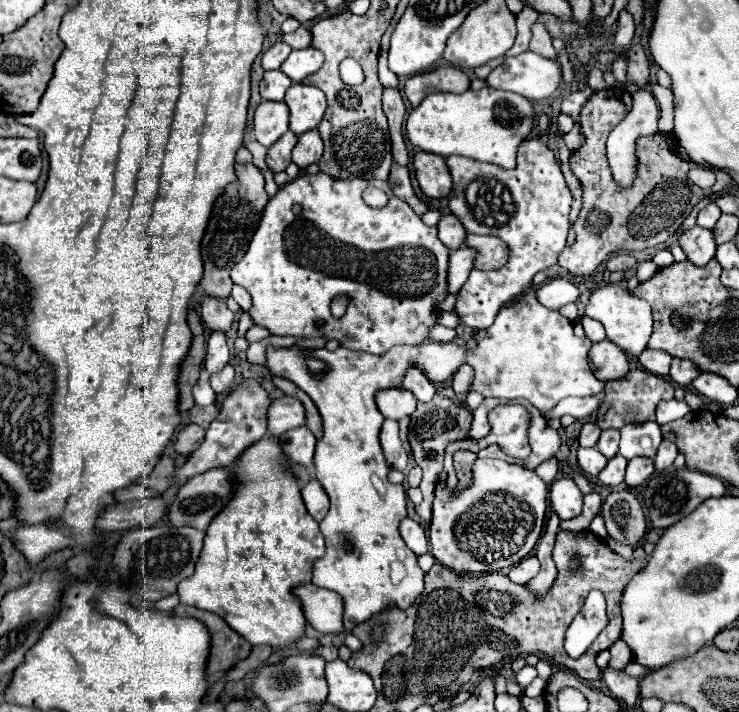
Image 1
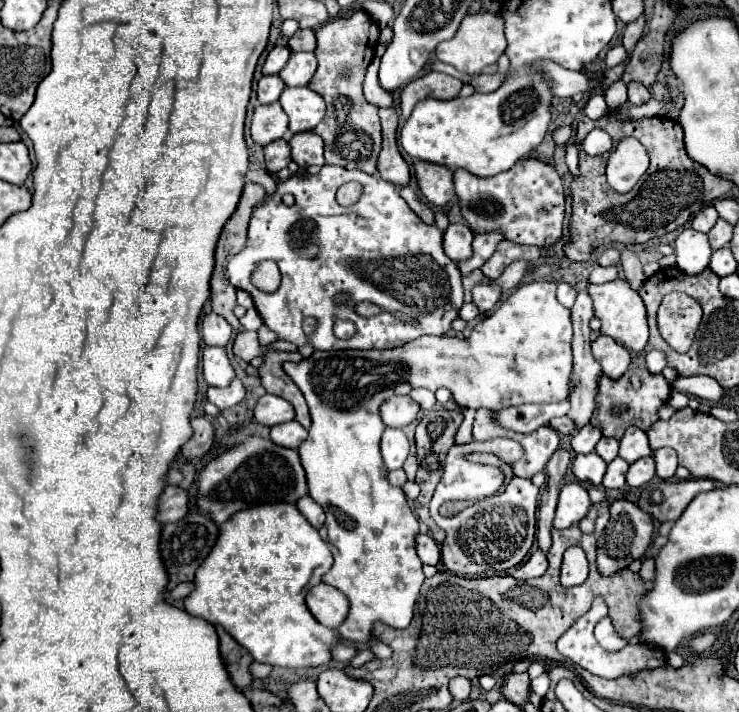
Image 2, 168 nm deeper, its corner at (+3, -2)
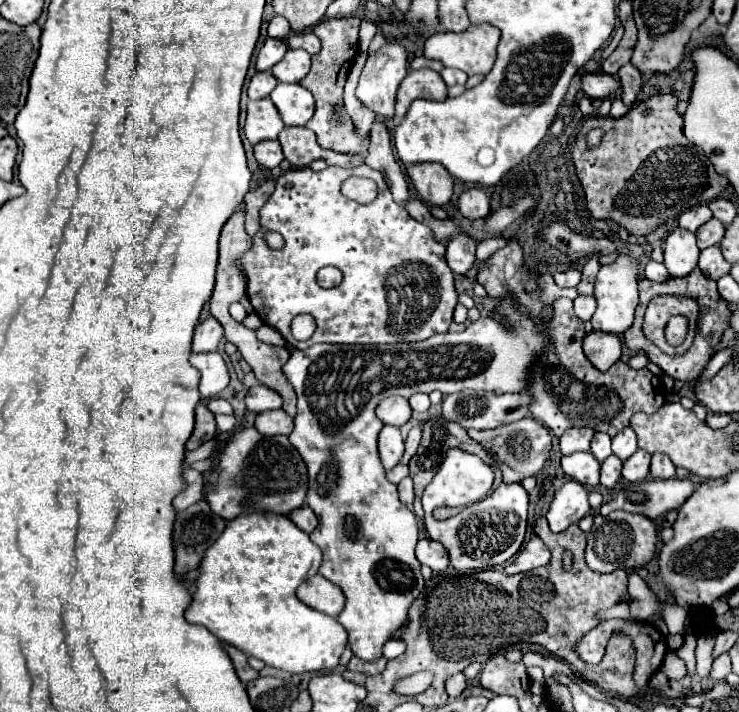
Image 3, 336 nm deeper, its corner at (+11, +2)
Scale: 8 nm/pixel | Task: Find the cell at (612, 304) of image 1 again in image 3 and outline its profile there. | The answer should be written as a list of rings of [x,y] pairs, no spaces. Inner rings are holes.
[[[620,254],[612,264],[606,264],[600,268],[596,276],[594,296],[598,300],[598,308],[592,316],[594,330],[610,332],[610,334],[624,334],[634,322],[634,310],[638,306],[638,282],[640,282],[640,264],[634,256]]]

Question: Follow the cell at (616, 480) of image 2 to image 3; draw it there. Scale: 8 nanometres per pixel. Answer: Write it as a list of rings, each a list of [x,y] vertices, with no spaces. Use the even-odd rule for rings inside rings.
[[[610,456],[602,462],[602,474],[600,474],[600,484],[606,488],[614,488],[620,480],[620,470],[622,470],[622,460],[618,456]]]

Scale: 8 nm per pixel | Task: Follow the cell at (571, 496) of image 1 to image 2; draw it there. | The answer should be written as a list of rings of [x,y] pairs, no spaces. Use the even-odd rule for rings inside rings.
[[[580,482],[564,484],[558,498],[554,528],[568,528],[572,524],[578,524],[590,510],[592,502],[588,498],[586,488]]]

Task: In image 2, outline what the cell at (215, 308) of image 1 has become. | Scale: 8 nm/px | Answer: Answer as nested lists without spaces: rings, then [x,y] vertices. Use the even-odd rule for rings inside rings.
[[[210,312],[202,318],[202,338],[206,344],[226,346],[230,336],[232,336],[232,326],[216,312]]]

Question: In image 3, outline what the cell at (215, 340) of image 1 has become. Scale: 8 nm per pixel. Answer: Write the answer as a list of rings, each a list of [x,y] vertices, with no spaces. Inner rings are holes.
[[[208,352],[208,354],[192,354],[190,364],[200,370],[200,394],[202,398],[210,400],[216,398],[230,382],[228,368],[218,352]]]

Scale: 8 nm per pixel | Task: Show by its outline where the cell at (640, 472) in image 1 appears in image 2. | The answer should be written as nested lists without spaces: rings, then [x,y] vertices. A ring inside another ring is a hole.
[[[652,456],[640,458],[636,464],[630,464],[630,470],[626,474],[626,484],[632,486],[632,488],[644,486],[644,484],[648,484],[654,478],[654,474],[656,474],[654,458]]]

